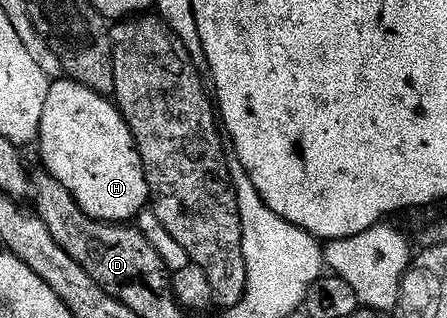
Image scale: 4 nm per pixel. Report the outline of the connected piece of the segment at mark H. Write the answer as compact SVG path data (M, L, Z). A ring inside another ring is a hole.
M69 78L55 79L50 85L48 102L45 103L44 118L40 122L40 134L36 141L36 148L42 151L41 167L49 172L52 178L56 178L56 182L60 182L60 186L64 186L64 190L68 190L68 194L72 194L72 198L80 206L80 210L84 210L84 214L88 214L94 220L102 220L106 224L125 224L133 221L133 216L140 215L145 208L147 211L148 201L150 200L150 187L146 181L142 159L138 153L138 147L134 141L134 135L132 134L130 125L123 118L122 111L119 110L113 99L102 96L99 92L93 92L88 86L77 84L76 81Z

